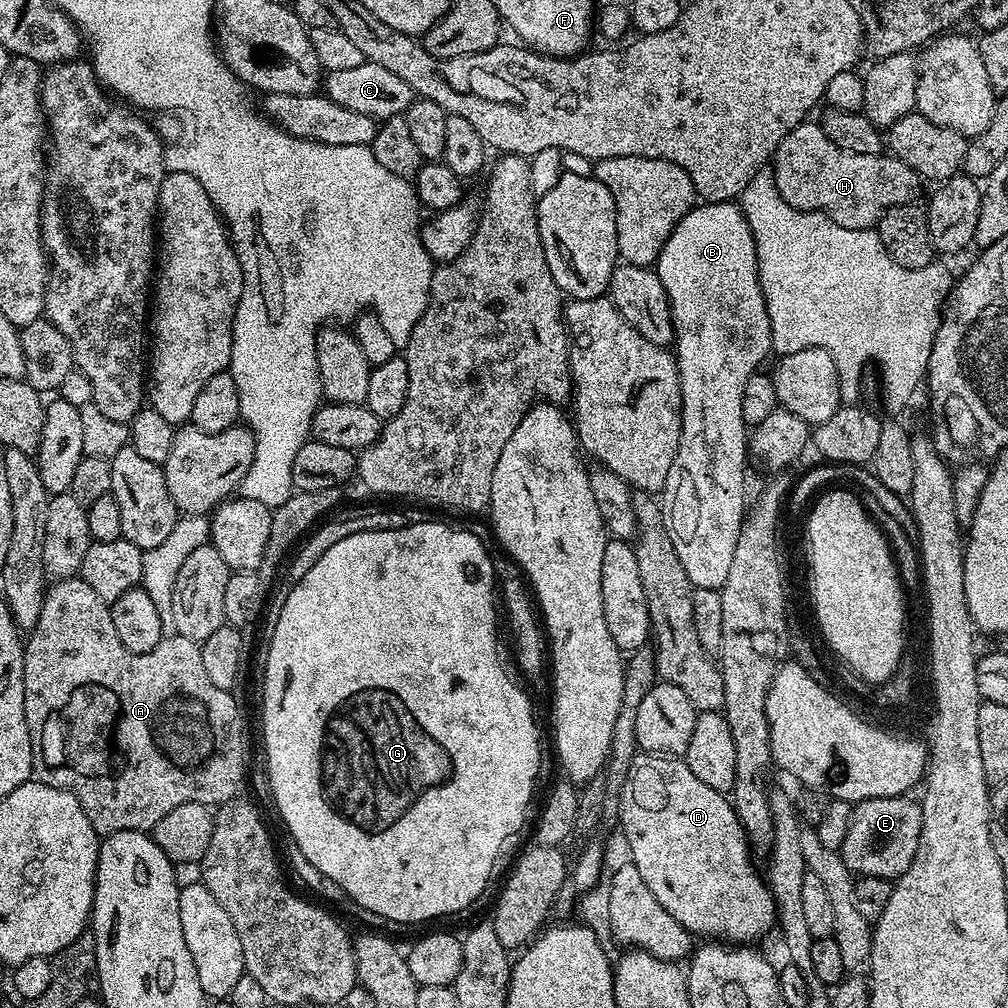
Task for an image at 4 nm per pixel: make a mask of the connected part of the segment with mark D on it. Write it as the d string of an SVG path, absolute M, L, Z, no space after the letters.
M637 754L634 762L628 771L628 777L624 779L624 787L618 793L620 799L620 828L624 831L624 840L628 843L630 863L636 867L638 874L642 874L642 882L645 888L662 902L666 914L674 918L686 931L699 934L704 938L724 938L720 936L728 935L732 942L756 942L759 936L764 936L768 931L777 927L777 908L775 898L768 887L765 877L756 873L756 868L752 865L753 853L750 851L748 837L744 835L744 828L740 825L740 820L736 817L736 809L732 807L731 799L725 793L718 790L710 790L706 782L698 782L694 770L690 770L683 759L662 756L659 754Z

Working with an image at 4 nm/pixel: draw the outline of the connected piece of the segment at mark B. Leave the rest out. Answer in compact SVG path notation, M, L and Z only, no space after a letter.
M700 202L673 226L673 232L662 246L661 254L654 265L654 271L662 282L668 305L672 311L672 326L676 329L674 355L676 366L680 369L680 389L682 390L682 414L680 415L680 441L678 454L674 454L674 466L670 466L670 474L666 474L666 482L662 489L660 513L666 526L666 534L670 534L670 542L674 542L674 551L678 553L678 562L682 562L682 570L690 578L693 588L721 588L726 582L726 574L730 574L730 562L734 562L734 546L738 546L740 527L744 525L746 500L744 504L744 454L750 450L750 440L746 435L746 425L742 418L742 394L746 382L757 371L756 368L768 352L773 351L770 318L766 310L764 295L760 290L760 275L756 261L756 243L752 231L746 221L744 212L736 202Z

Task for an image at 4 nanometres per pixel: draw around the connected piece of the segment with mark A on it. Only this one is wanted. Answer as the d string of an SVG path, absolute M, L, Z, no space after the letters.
M79 578L55 581L45 591L42 614L36 627L24 640L24 709L32 739L32 771L35 779L69 791L81 804L90 825L101 837L112 836L116 832L148 832L155 824L162 822L162 818L166 818L174 806L182 806L186 802L219 806L241 795L240 787L248 772L248 728L244 725L244 716L236 699L233 693L222 690L222 686L214 686L210 674L206 674L197 641L178 635L169 636L146 654L134 654L122 646L118 630L114 630L111 607L98 598L94 590L90 590L85 580Z

